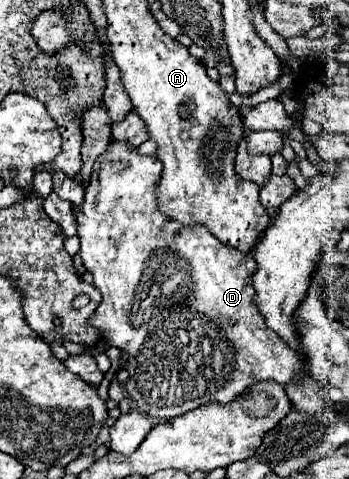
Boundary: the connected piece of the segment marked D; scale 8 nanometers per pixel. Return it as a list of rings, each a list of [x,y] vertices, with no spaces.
[[[111,139],[107,153],[103,153],[97,159],[97,165],[93,169],[93,175],[89,179],[89,183],[85,185],[85,199],[81,205],[75,207],[75,217],[77,217],[77,233],[81,239],[81,249],[79,249],[79,257],[83,259],[83,265],[87,267],[87,271],[93,273],[93,285],[101,291],[103,301],[97,307],[97,311],[91,317],[91,325],[95,325],[97,329],[103,331],[103,337],[115,345],[121,347],[123,351],[129,353],[129,381],[125,385],[129,397],[137,403],[139,411],[149,413],[153,417],[159,419],[173,419],[177,415],[183,415],[199,405],[207,405],[207,401],[219,401],[221,405],[231,403],[235,397],[239,397],[241,393],[245,393],[251,385],[259,383],[259,381],[275,381],[279,385],[285,387],[287,397],[293,403],[293,409],[301,411],[301,413],[321,413],[325,409],[329,409],[329,401],[327,401],[327,391],[323,385],[319,385],[313,377],[309,377],[309,373],[305,371],[305,363],[299,357],[299,353],[295,349],[291,349],[287,345],[287,341],[283,341],[273,329],[269,329],[263,321],[263,315],[259,313],[259,307],[255,305],[255,289],[253,289],[253,273],[257,269],[257,263],[253,257],[239,253],[237,249],[231,249],[227,245],[223,245],[211,231],[207,231],[207,227],[203,225],[179,225],[179,221],[171,221],[171,217],[167,217],[165,213],[159,211],[157,207],[157,183],[161,177],[161,161],[155,155],[141,155],[137,151],[137,147],[129,147],[129,143],[125,141],[115,141]]]

